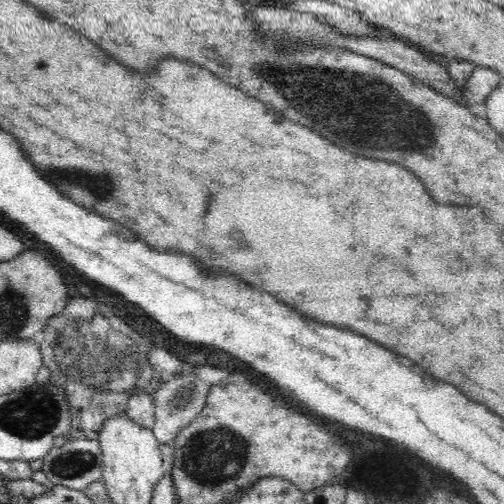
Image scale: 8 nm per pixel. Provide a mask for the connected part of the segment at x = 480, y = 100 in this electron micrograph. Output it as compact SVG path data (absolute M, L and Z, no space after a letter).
M476 66L462 87L462 92L466 105L469 108L479 106L483 107L488 95L498 88L501 81L501 75L491 68Z

